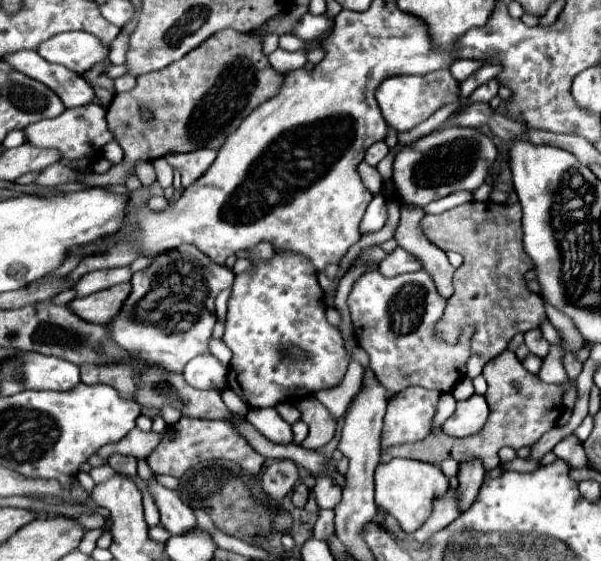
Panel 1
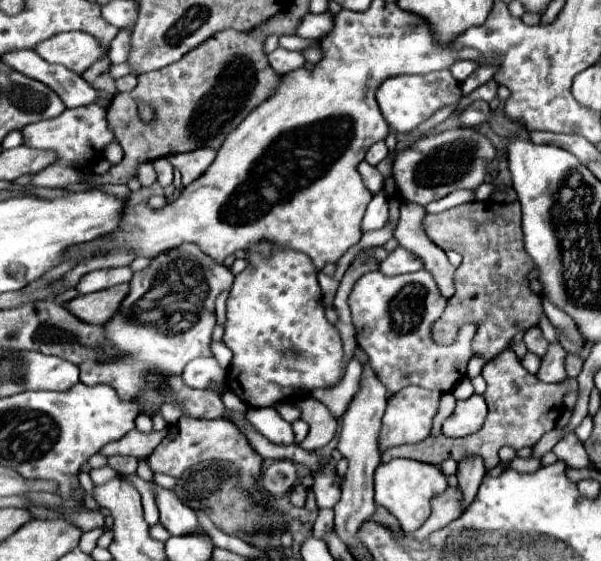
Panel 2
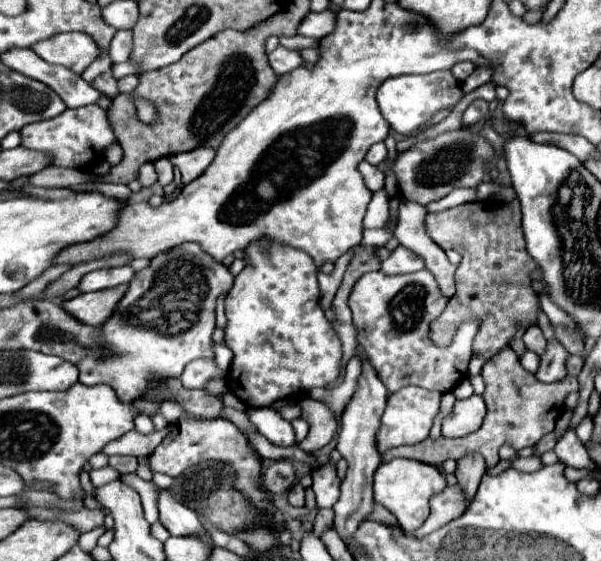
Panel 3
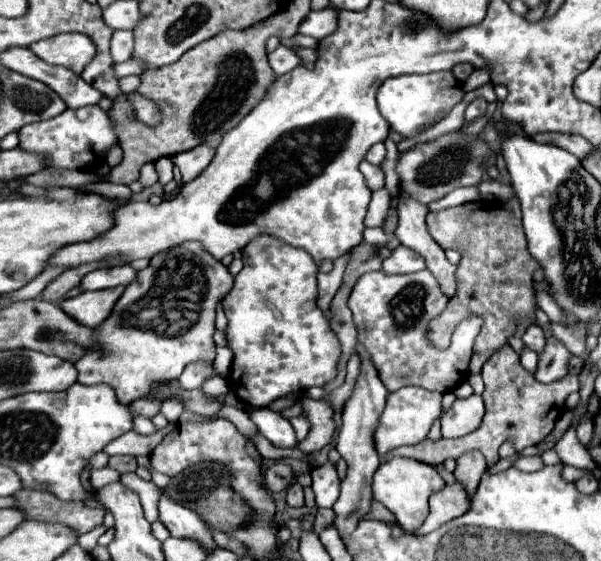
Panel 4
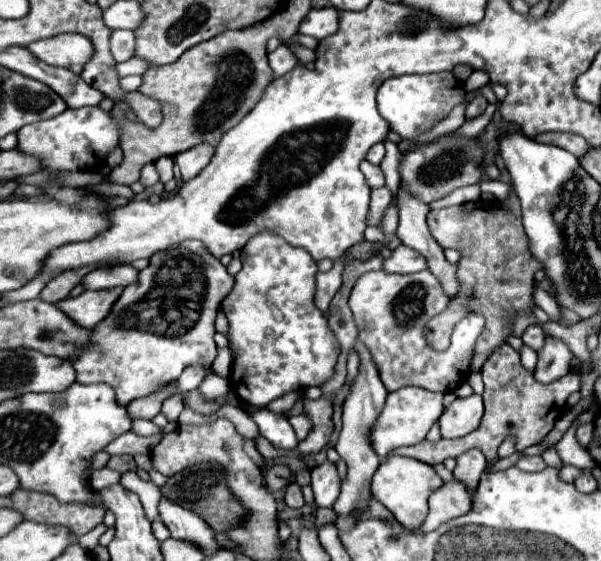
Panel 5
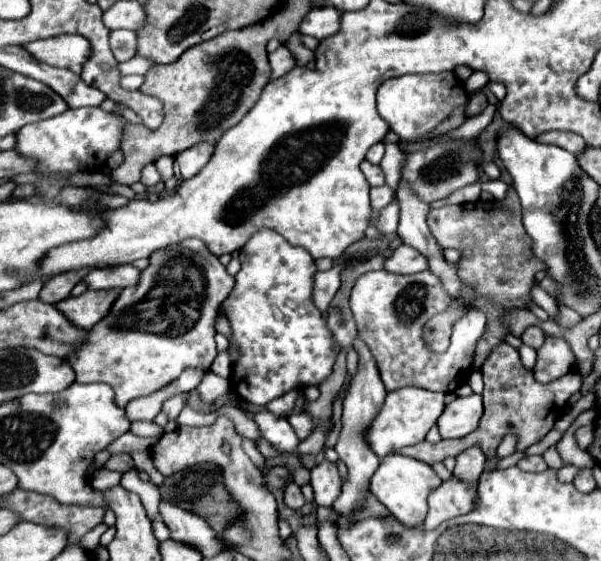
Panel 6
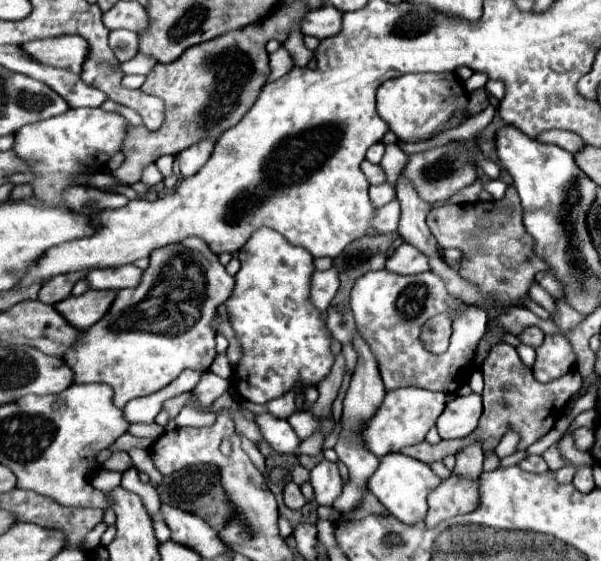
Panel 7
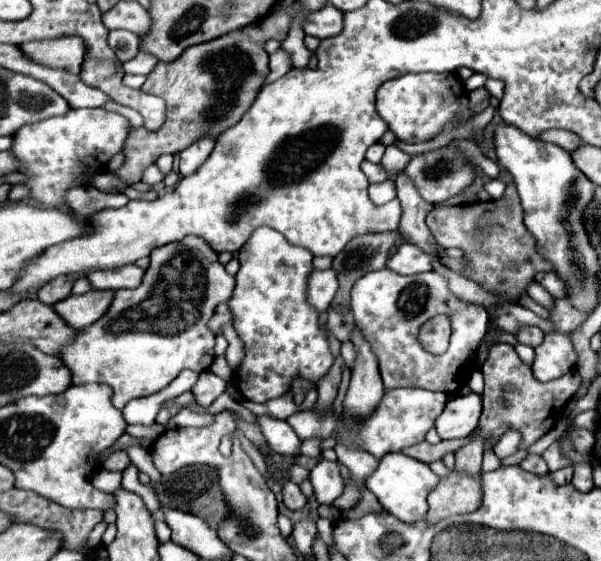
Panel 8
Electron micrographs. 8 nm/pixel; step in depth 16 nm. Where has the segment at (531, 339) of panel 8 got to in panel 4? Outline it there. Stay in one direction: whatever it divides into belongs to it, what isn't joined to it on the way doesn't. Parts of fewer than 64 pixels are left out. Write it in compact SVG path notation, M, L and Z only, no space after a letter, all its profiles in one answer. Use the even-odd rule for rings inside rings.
M538 324L528 326L528 330L524 332L522 340L524 340L524 344L526 344L528 348L532 348L534 352L540 352L540 350L544 348L544 344L546 344L546 336L544 336L544 332L542 332L542 328L540 328Z

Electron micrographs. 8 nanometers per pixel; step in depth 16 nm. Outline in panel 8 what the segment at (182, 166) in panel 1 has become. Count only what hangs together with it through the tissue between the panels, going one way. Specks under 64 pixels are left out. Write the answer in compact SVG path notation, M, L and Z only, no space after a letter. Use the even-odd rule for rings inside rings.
M204 136L204 138L196 140L194 144L190 144L186 150L182 150L180 152L180 172L182 172L182 176L196 172L196 168L210 156L212 148L214 148L214 140Z

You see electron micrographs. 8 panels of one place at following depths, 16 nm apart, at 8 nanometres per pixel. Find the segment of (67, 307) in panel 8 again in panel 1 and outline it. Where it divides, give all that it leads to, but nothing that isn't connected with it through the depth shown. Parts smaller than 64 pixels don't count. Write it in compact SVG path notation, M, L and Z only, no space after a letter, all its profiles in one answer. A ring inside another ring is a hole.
M130 282L112 286L108 290L100 290L96 294L88 294L82 298L74 298L66 304L78 318L90 324L108 324L120 310L122 302L130 294Z

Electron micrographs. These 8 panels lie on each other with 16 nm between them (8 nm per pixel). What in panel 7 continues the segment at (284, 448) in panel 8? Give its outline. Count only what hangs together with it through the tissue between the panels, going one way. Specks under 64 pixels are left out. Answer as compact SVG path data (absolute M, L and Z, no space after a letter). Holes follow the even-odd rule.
M260 414L256 416L256 424L260 426L266 442L272 446L274 452L278 454L298 454L298 446L300 446L300 438L296 436L296 432L292 430L292 426L286 420L274 418L270 414Z

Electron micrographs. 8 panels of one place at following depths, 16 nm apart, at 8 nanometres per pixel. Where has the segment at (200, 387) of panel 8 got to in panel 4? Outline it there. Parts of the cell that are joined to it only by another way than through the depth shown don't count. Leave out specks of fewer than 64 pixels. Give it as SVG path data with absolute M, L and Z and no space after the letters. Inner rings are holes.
M210 376L202 388L204 396L208 398L224 398L228 392L230 392L230 386L228 386L228 380L226 378L220 378L220 376Z

